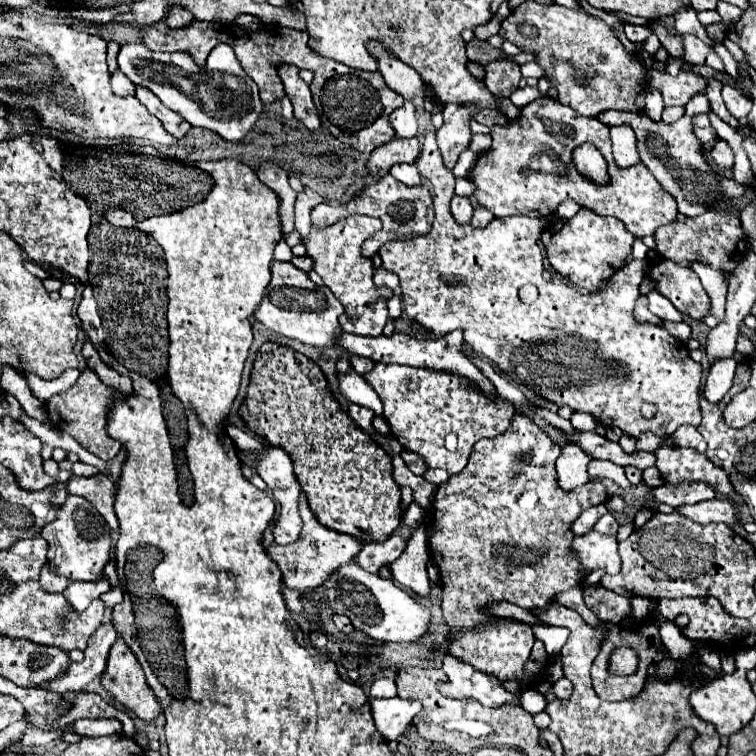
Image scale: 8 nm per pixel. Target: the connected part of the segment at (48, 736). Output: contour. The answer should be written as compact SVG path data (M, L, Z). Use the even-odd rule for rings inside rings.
M27 728L27 730L23 732L23 736L17 740L17 744L27 746L27 748L31 748L31 746L43 746L43 744L59 738L61 732L63 732L63 730L59 730L59 732L39 732L39 730L35 730L35 728Z

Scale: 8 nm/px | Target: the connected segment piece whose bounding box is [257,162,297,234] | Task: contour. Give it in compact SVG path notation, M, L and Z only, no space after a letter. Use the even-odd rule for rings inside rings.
M265 162L257 168L257 176L259 180L269 186L279 198L281 198L281 222L283 222L283 232L291 232L293 220L295 220L295 200L297 200L297 192L289 186L287 180L287 172L283 168L279 168L273 162Z

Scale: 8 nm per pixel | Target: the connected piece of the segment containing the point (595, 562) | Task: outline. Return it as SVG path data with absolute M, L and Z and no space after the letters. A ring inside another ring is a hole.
M589 532L587 536L575 536L573 550L579 556L579 562L587 570L605 568L607 574L619 574L621 570L621 558L617 552L617 536L607 536L599 532Z

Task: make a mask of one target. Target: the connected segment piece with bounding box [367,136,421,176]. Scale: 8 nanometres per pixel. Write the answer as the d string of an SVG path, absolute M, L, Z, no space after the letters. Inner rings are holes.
M397 138L383 146L379 146L375 152L371 152L371 158L367 162L369 174L377 176L379 170L389 172L391 164L415 164L421 152L421 140L415 138Z

